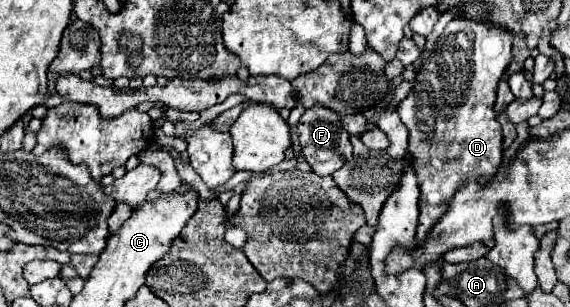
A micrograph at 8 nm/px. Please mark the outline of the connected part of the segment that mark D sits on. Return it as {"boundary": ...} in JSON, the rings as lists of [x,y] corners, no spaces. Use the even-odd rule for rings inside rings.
{"boundary":[[[454,19],[440,39],[434,43],[430,59],[424,63],[422,71],[416,73],[412,81],[410,95],[400,101],[396,107],[402,123],[410,131],[408,139],[408,157],[416,171],[420,183],[420,219],[418,219],[418,233],[416,241],[424,243],[436,219],[446,211],[448,199],[458,191],[460,183],[466,181],[466,175],[478,171],[480,175],[494,175],[498,165],[502,163],[502,131],[500,123],[496,121],[494,101],[496,101],[496,87],[502,79],[506,67],[512,61],[512,35],[490,23],[476,23],[470,19]]]}

